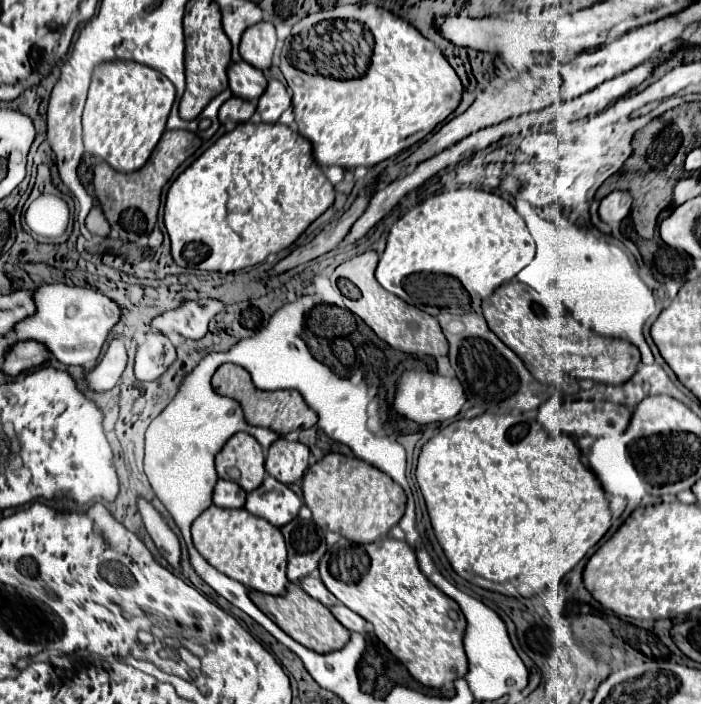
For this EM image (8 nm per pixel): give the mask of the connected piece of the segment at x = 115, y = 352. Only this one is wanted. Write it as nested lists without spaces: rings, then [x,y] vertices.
[[[115,338],[109,344],[103,360],[93,370],[89,370],[85,374],[87,388],[91,392],[107,392],[107,390],[111,390],[119,382],[119,376],[125,370],[125,364],[127,364],[125,344],[123,344],[123,340]]]

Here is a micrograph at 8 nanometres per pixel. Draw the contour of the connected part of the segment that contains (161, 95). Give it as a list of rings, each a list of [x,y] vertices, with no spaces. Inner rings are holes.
[[[123,60],[99,64],[93,72],[83,110],[85,152],[103,156],[103,160],[117,172],[135,172],[147,162],[165,132],[165,122],[173,100],[175,86],[171,80],[145,64]]]

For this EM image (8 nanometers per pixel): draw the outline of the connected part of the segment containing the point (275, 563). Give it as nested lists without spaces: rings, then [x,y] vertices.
[[[209,506],[199,514],[191,526],[193,544],[197,552],[219,572],[241,582],[247,588],[265,592],[265,594],[285,594],[287,590],[287,548],[283,534],[263,518],[249,514],[245,508],[229,510]]]

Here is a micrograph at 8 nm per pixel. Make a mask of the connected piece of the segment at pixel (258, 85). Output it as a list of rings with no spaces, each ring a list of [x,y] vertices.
[[[235,62],[227,70],[229,74],[229,88],[235,96],[245,100],[257,100],[267,86],[267,80],[261,70],[253,68],[247,62]]]

